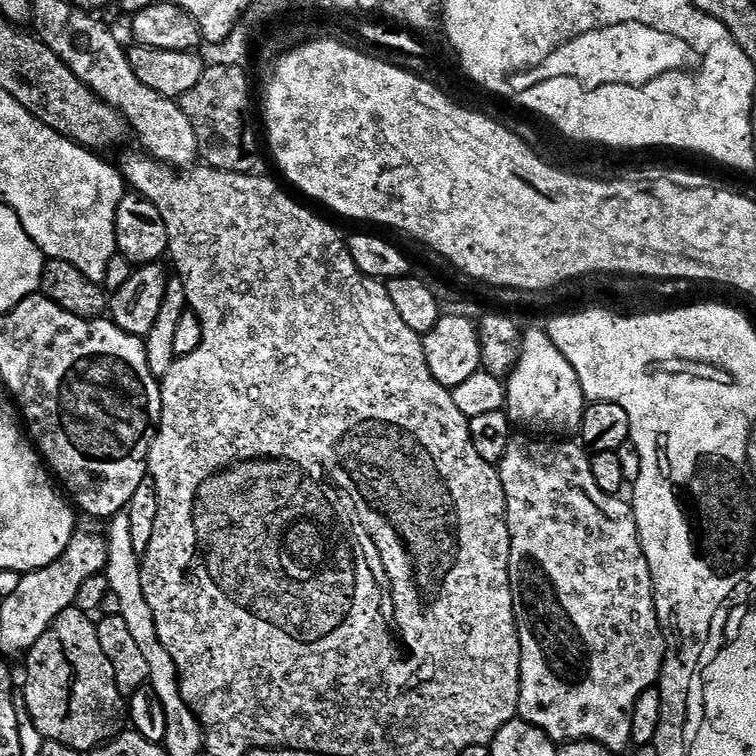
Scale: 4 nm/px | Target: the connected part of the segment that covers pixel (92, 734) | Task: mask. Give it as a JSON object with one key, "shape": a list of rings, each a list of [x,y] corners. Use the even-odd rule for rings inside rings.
{"shape":[[[74,606],[67,608],[62,614],[58,614],[58,618],[48,628],[48,632],[42,634],[42,638],[38,638],[38,642],[26,656],[26,660],[28,660],[28,681],[24,684],[24,700],[22,696],[22,704],[23,707],[24,704],[28,707],[28,716],[32,719],[33,726],[41,732],[41,737],[44,740],[62,742],[82,754],[91,753],[92,749],[107,744],[109,740],[116,739],[126,728],[126,696],[125,693],[118,690],[116,679],[114,678],[114,666],[110,666],[110,658],[106,658],[105,652],[102,651],[102,642],[98,642],[96,626],[97,621],[89,613],[78,610]]]}

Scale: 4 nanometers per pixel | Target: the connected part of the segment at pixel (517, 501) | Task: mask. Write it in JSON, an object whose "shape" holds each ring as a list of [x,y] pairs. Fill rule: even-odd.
{"shape":[[[516,434],[513,435],[510,446],[498,465],[508,506],[506,515],[512,538],[510,582],[514,594],[516,625],[520,635],[520,653],[522,654],[518,716],[519,719],[538,726],[538,730],[546,730],[549,738],[560,744],[568,744],[572,740],[593,740],[613,754],[620,754],[632,744],[634,706],[638,698],[645,690],[655,688],[660,683],[665,647],[663,630],[652,597],[650,566],[642,550],[636,516],[632,513],[631,503],[620,496],[611,496],[603,492],[598,487],[598,482],[594,482],[594,470],[589,453],[579,443],[576,443],[577,445],[568,443],[572,442],[549,442],[544,438],[529,438],[524,434]]]}

